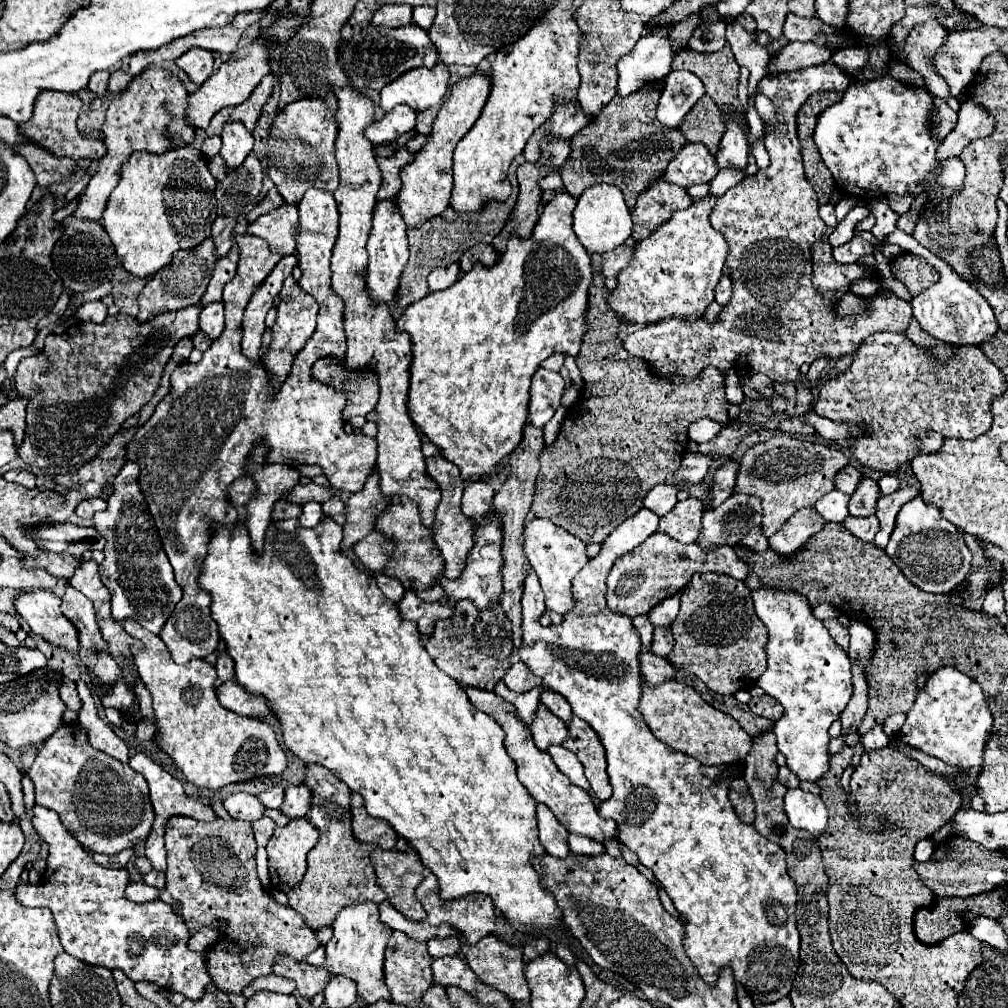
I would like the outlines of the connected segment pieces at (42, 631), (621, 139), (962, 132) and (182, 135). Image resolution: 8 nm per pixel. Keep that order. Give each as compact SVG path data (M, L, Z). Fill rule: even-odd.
M19 591L13 599L17 615L21 615L33 633L43 637L45 641L67 649L77 651L77 631L69 619L59 611L61 599L53 591Z
M657 83L645 85L627 97L617 95L587 127L571 137L573 151L569 161L561 167L563 187L569 195L579 199L587 187L595 183L609 183L619 187L629 211L635 207L639 193L663 175L667 163L687 143L679 129L665 127L657 121L655 107L659 95L661 87L657 87Z
M961 101L957 127L943 139L939 147L939 159L959 157L963 147L979 137L987 137L995 129L995 119L981 105L971 101Z
M147 69L139 77L135 77L129 87L111 101L105 123L103 135L107 145L107 155L99 159L97 173L91 177L87 189L79 197L77 209L73 217L99 221L101 213L105 211L107 199L113 187L119 183L119 169L129 159L133 151L149 151L149 153L165 153L167 147L175 147L179 143L191 143L195 139L195 127L187 125L183 119L183 111L187 107L187 91L179 79L167 75L163 69Z

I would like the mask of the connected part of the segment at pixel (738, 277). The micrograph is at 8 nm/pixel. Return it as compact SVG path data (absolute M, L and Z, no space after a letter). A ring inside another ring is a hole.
M831 61L791 73L779 73L773 75L771 79L763 79L759 83L759 91L775 103L775 123L767 127L765 135L765 149L771 157L771 165L765 171L755 173L753 177L745 177L739 181L735 187L731 187L723 197L717 199L715 207L711 209L711 225L723 233L729 245L727 253L727 267L729 275L733 279L733 295L729 303L723 307L715 323L705 321L705 317L699 317L695 321L689 319L663 319L659 323L647 325L623 339L623 347L635 355L641 357L643 361L649 363L651 371L659 377L673 379L673 377L683 377L683 379L695 379L701 375L705 367L717 367L721 375L725 375L731 369L743 369L739 365L739 357L745 353L747 357L747 367L745 373L763 373L771 381L779 383L801 383L801 373L799 367L803 363L813 363L819 357L843 357L861 345L861 341L877 331L891 331L891 333L905 333L909 321L911 321L911 303L897 299L893 293L887 295L873 295L867 297L867 309L861 315L851 315L851 317L841 317L835 313L835 303L819 297L817 289L811 283L811 253L809 247L819 241L827 225L821 221L817 213L817 193L809 185L803 163L801 163L801 149L799 149L799 139L797 139L797 111L801 105L819 91L845 91L849 87L849 79L845 73L841 73ZM773 241L773 247L751 247L757 243Z

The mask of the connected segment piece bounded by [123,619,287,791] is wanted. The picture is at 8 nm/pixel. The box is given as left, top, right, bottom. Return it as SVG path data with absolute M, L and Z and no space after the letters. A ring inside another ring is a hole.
M127 619L123 627L131 637L145 643L143 649L135 649L135 665L153 697L153 723L159 731L155 745L171 757L189 783L219 791L229 783L283 773L287 757L277 743L273 729L261 719L239 717L219 705L215 693L217 673L213 665L203 659L191 659L187 665L177 665L159 635L139 627L135 619Z

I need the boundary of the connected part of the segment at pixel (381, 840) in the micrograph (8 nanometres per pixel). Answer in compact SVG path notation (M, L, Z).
M359 793L351 795L351 815L353 815L351 827L353 827L353 835L357 841L375 843L387 851L395 847L397 833L391 829L389 823L367 815L367 811L363 807L363 797L359 797Z

